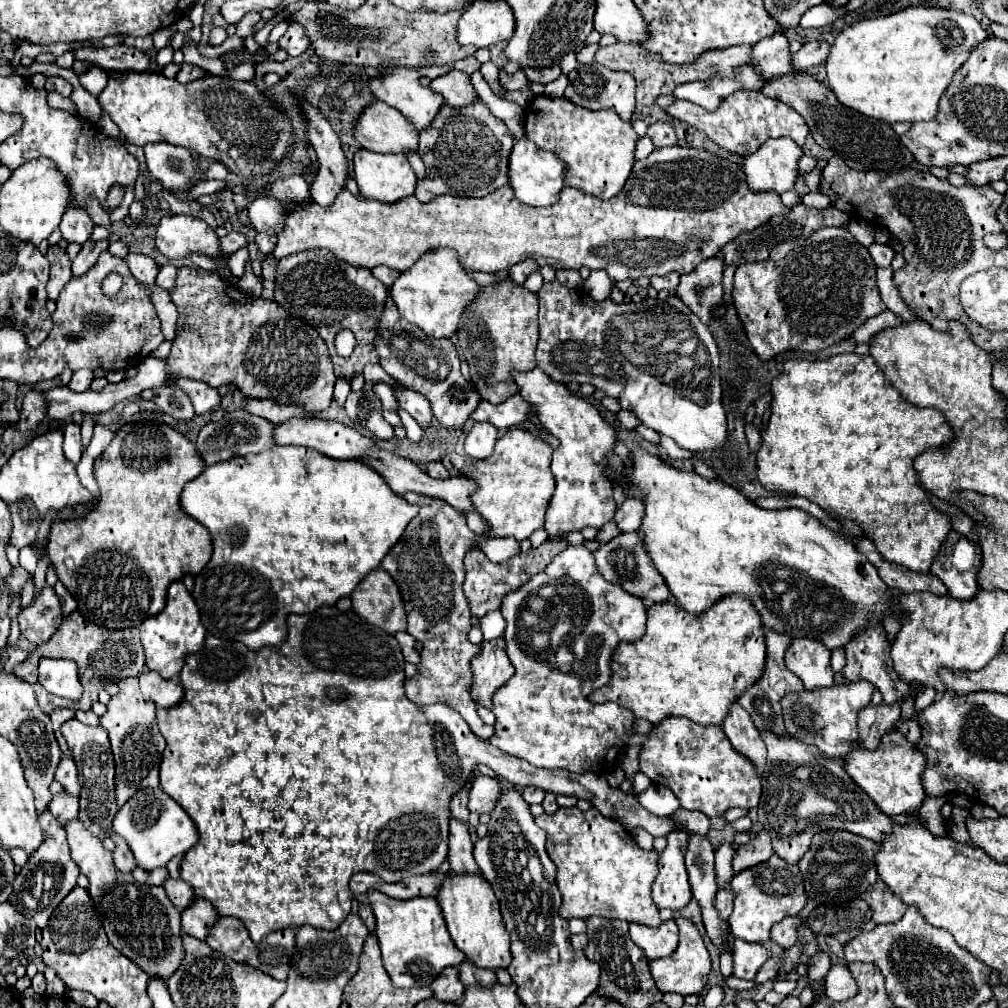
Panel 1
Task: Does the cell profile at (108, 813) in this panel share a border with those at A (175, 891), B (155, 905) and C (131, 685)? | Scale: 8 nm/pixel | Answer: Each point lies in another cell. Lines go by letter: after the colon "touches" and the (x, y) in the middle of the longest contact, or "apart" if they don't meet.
A: apart
B: touches (87, 828)
C: touches (114, 763)

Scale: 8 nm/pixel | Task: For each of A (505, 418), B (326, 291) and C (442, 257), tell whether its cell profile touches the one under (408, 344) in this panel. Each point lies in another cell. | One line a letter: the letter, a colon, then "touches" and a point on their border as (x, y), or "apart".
A: touches (475, 408)
B: touches (377, 330)
C: touches (413, 324)

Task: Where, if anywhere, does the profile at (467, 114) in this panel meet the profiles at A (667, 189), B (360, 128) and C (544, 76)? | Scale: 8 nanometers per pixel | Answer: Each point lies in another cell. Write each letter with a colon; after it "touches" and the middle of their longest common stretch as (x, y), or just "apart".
A: touches (457, 195)
B: touches (418, 141)
C: apart

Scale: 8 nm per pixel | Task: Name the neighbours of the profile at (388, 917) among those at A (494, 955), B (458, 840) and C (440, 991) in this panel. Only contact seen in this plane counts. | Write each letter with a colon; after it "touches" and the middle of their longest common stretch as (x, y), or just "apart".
A: touches (447, 929)
B: apart
C: touches (441, 971)

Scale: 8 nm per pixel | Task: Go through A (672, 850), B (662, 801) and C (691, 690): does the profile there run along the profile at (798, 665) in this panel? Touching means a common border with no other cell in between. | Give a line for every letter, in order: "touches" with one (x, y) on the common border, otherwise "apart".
A: apart
B: apart
C: apart

